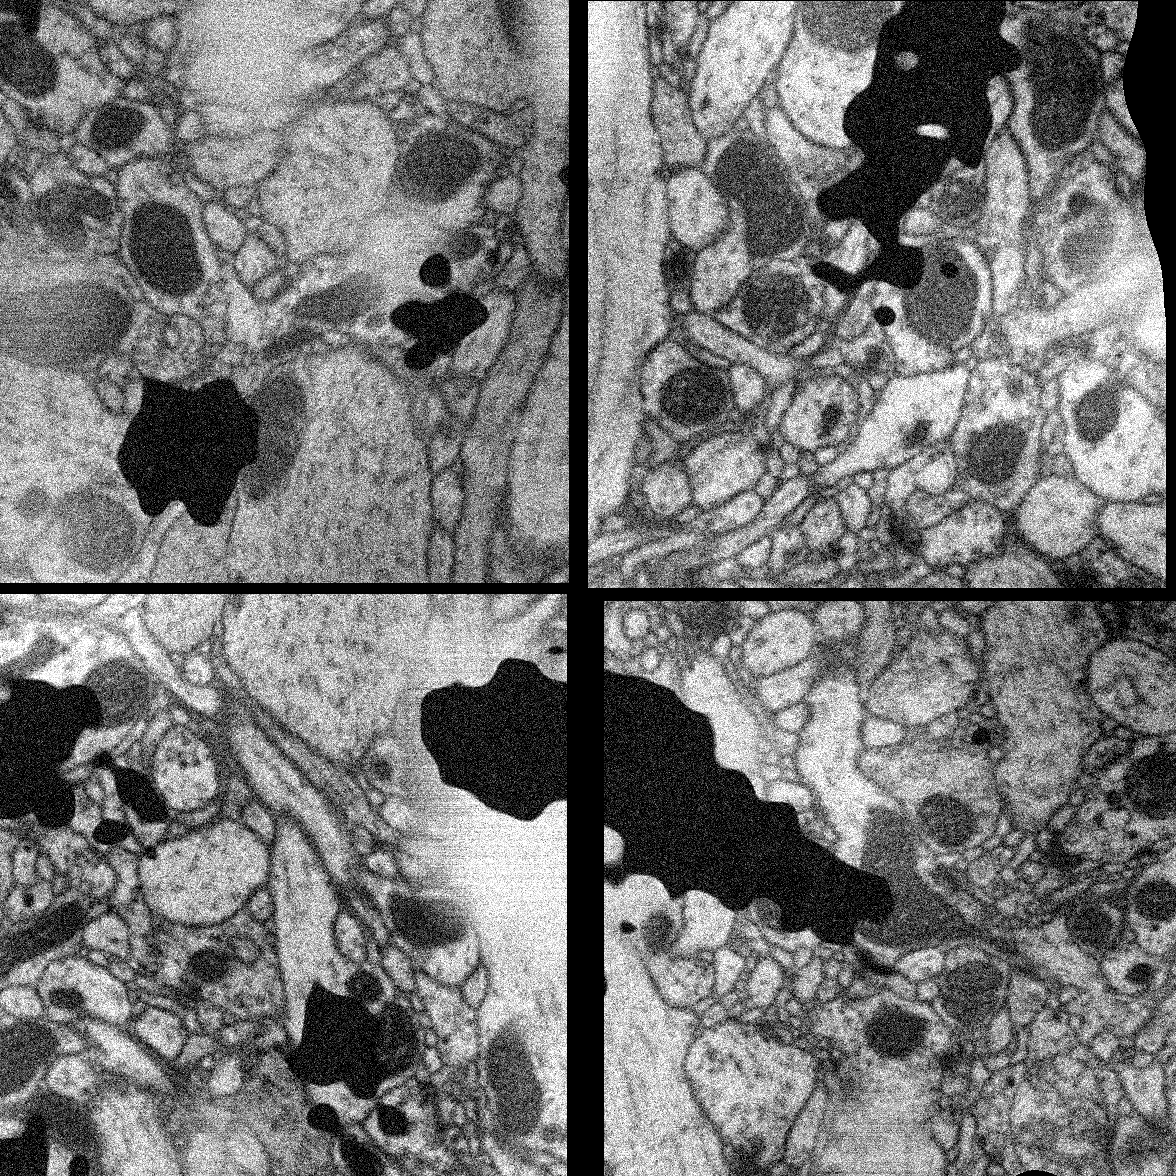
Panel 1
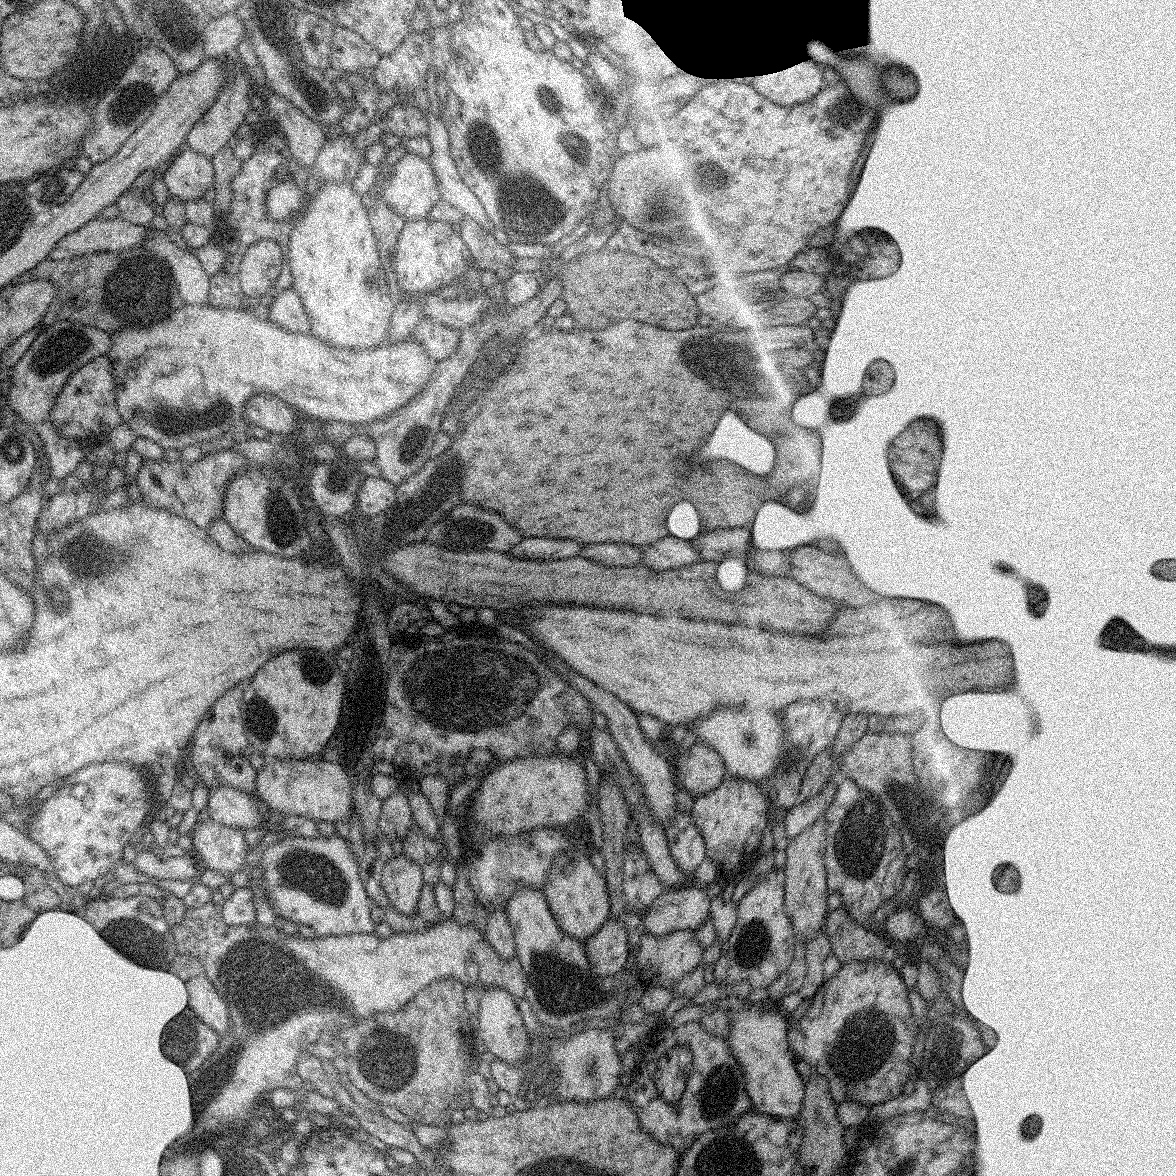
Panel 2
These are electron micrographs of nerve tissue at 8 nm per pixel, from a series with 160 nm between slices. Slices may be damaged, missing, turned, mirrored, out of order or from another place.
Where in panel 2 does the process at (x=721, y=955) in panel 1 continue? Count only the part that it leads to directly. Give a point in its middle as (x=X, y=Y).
(x=228, y=806)

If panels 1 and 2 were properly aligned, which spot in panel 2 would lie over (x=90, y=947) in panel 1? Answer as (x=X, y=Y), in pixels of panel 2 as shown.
(x=275, y=103)

